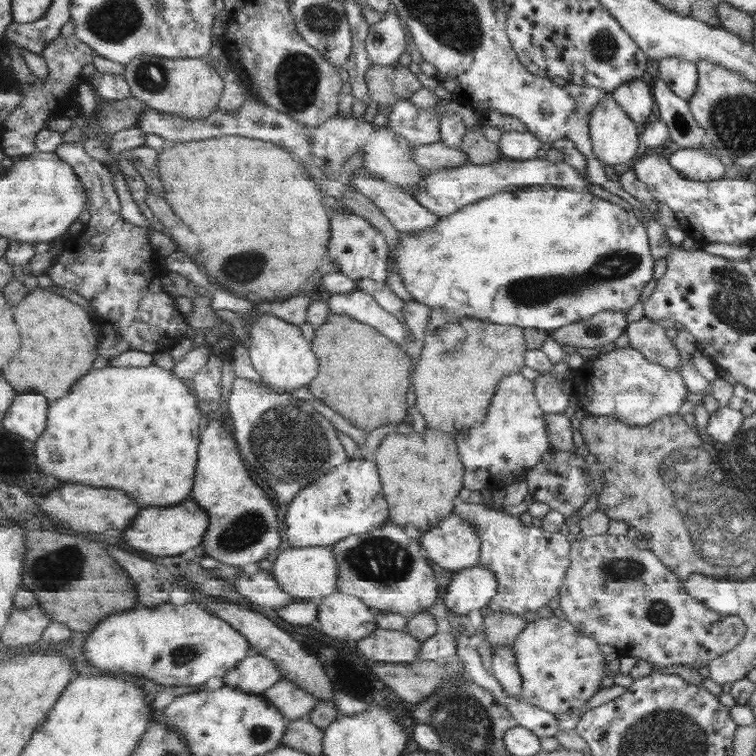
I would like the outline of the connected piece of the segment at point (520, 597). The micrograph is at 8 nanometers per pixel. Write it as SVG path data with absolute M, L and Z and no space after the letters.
M460 503L453 509L453 512L471 524L481 540L480 561L476 566L491 571L497 580L497 594L492 599L493 607L489 609L489 613L506 612L523 617L525 612L535 612L538 608L547 605L551 598L558 596L565 570L569 567L570 543L567 542L565 536L559 532L543 531L533 525L525 526L513 511L497 510L485 504Z

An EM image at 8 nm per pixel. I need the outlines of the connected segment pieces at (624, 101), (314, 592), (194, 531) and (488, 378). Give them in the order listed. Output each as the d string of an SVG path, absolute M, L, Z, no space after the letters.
M641 79L631 80L617 86L612 92L613 101L627 115L629 121L639 124L646 121L651 114L654 98L649 85Z
M291 547L282 552L271 569L274 577L279 581L279 587L295 597L295 602L315 602L321 604L323 598L339 591L339 565L329 547Z
M194 499L173 506L151 506L141 509L132 526L122 532L123 538L137 553L148 553L153 557L179 557L204 542L209 530L209 514Z
M433 308L426 328L425 348L420 355L423 380L415 380L417 408L427 418L427 426L451 435L463 434L467 429L479 425L487 416L488 406L496 392L500 378L515 374L524 365L525 341L522 328L512 325L497 325L478 318L469 319L451 309Z

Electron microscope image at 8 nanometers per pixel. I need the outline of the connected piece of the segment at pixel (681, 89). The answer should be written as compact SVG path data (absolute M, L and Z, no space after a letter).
M667 57L660 59L653 70L675 96L689 102L697 88L695 62L687 62L681 57Z

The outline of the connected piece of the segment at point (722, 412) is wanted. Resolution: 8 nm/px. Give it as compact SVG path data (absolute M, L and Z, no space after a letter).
M728 406L718 407L714 412L709 413L705 434L707 437L721 444L728 444L741 426L745 413Z

